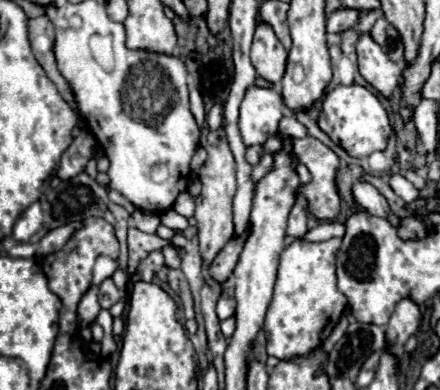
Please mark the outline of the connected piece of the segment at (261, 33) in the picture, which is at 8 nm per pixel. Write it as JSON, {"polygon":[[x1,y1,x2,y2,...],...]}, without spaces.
{"polygon":[[258,24,252,42,252,54,250,54,250,60,258,76,262,76,272,84,280,84,286,68,286,58,288,54,284,46,278,42,278,38,274,36,272,28,268,24]]}

